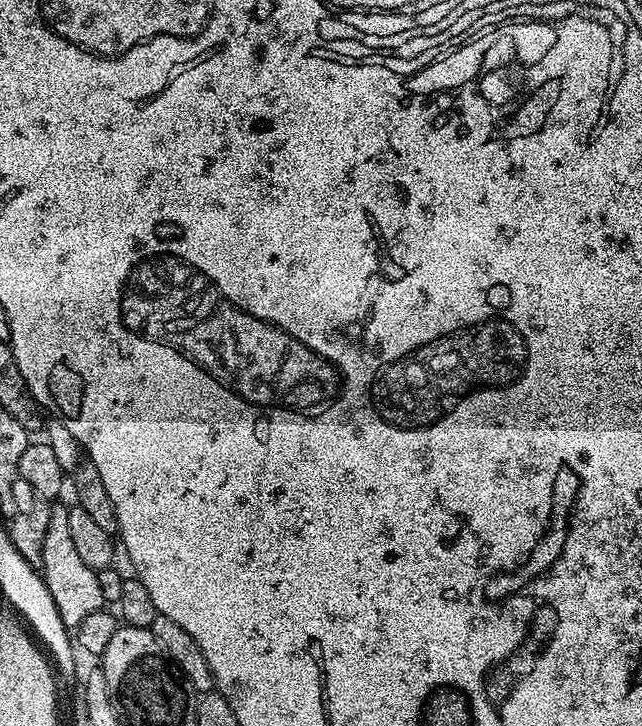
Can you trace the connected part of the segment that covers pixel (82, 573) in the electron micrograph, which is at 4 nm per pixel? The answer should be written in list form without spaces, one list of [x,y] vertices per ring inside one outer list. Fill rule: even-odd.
[[[60,506],[52,508],[50,522],[46,526],[46,538],[42,542],[42,566],[38,571],[44,579],[46,589],[50,590],[50,595],[54,598],[54,606],[58,608],[62,622],[69,630],[75,630],[89,614],[101,611],[106,601],[98,587],[96,571],[86,566],[86,562],[82,562],[77,548],[74,547],[68,525],[68,508],[58,507]]]

